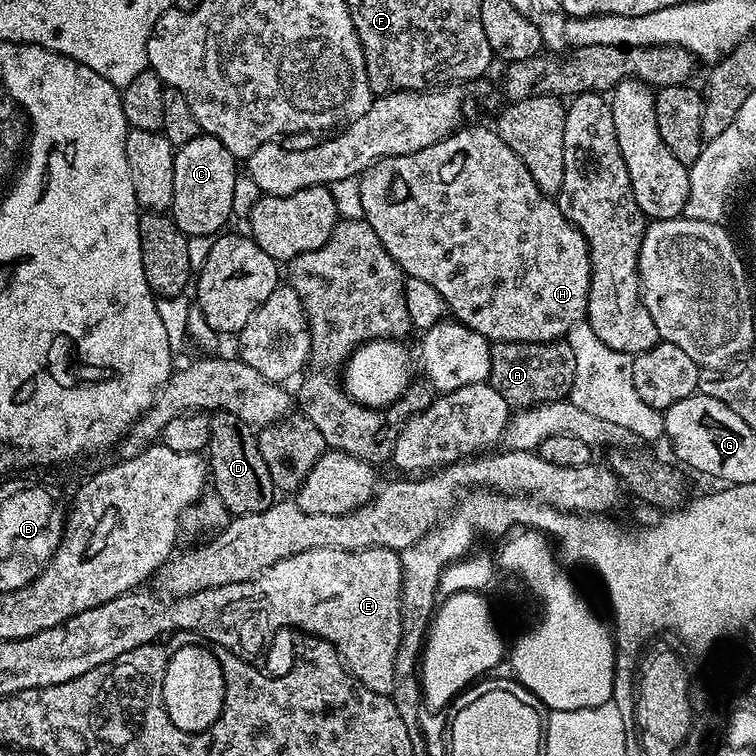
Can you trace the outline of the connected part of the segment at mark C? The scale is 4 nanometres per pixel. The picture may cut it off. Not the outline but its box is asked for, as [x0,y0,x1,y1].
[170,134,238,237]

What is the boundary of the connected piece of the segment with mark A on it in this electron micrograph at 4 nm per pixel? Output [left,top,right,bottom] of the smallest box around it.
[488,338,574,410]

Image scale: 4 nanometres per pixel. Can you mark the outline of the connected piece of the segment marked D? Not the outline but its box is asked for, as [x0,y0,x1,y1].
[206,412,278,517]

